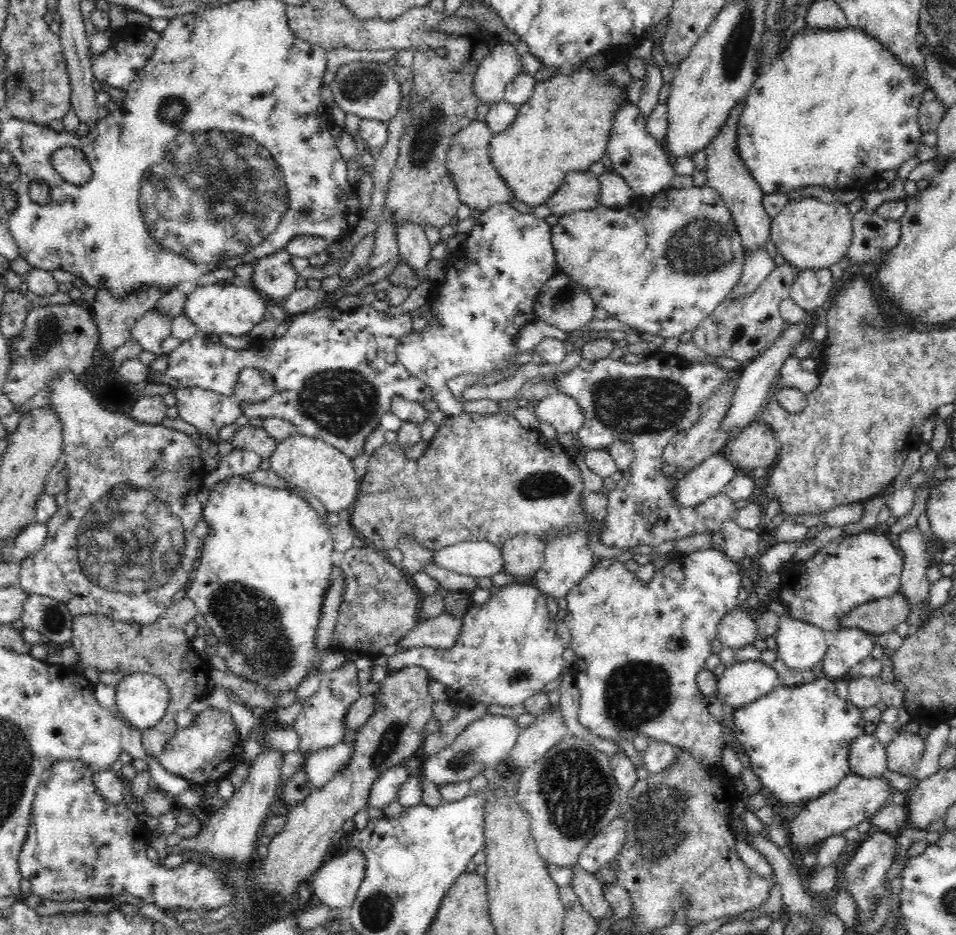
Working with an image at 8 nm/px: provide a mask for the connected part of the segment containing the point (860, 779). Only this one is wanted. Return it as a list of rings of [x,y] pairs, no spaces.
[[[852,772],[837,784],[836,788],[825,792],[820,798],[805,803],[802,811],[787,822],[788,838],[792,846],[806,850],[816,849],[823,840],[832,835],[841,835],[848,828],[854,828],[860,822],[868,821],[885,808],[891,800],[892,788],[883,775],[872,778]]]

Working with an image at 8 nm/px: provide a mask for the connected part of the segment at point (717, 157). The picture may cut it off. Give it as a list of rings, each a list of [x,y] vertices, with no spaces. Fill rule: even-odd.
[[[746,97],[736,103],[725,123],[720,127],[720,132],[716,134],[715,138],[705,148],[706,152],[706,168],[708,184],[714,188],[719,194],[724,203],[728,206],[732,214],[734,223],[738,228],[738,233],[742,238],[742,245],[745,254],[750,254],[758,248],[765,248],[767,240],[771,239],[771,224],[772,218],[768,217],[766,209],[764,209],[764,193],[760,186],[752,177],[752,173],[748,171],[748,167],[744,166],[744,161],[740,159],[738,151],[736,151],[736,140],[738,133],[738,120],[740,120],[740,112],[744,110],[746,104]]]

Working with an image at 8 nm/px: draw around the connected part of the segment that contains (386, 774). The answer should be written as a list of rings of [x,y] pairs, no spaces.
[[[405,764],[393,766],[380,773],[370,791],[369,806],[382,810],[384,806],[398,802],[399,786],[410,777]]]

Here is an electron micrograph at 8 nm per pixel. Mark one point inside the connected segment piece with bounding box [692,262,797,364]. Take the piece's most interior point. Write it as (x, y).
(742, 329)

